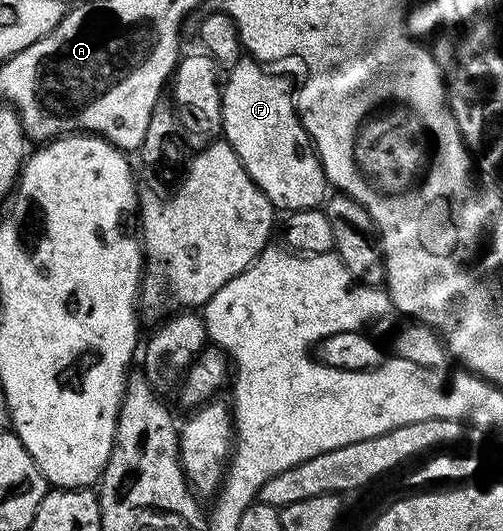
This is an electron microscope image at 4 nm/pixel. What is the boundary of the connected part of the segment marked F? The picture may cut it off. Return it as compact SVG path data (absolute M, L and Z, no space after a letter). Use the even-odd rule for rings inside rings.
M243 57L240 58L236 67L226 72L225 82L221 87L223 92L222 138L233 149L233 153L237 153L241 165L245 165L249 177L255 186L261 189L261 193L265 193L272 207L283 213L319 207L329 191L323 166L319 155L315 152L315 146L311 144L311 139L303 128L302 121L299 120L299 113L295 110L293 90L291 91L290 85L281 76L274 75L271 71L274 70L255 62L250 57Z

